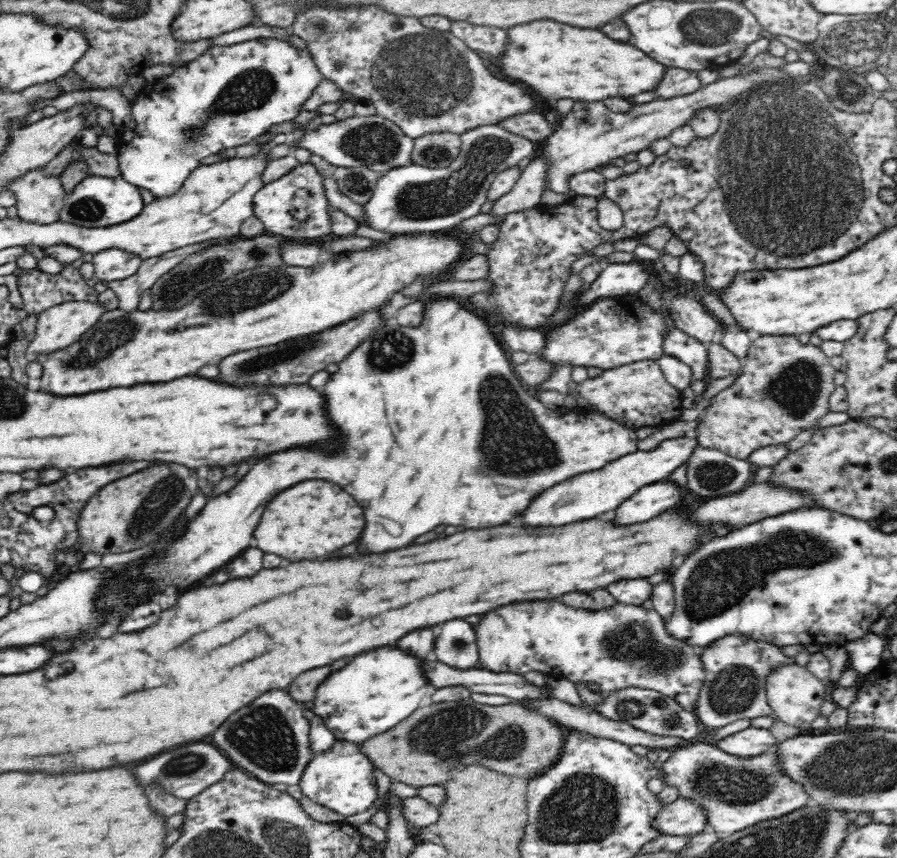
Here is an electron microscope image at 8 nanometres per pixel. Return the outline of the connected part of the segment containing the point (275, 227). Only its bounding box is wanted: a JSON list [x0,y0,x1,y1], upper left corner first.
[253,163,331,240]

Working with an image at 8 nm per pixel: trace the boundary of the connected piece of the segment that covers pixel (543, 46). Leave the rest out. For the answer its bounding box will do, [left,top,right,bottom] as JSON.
[498,20,664,102]

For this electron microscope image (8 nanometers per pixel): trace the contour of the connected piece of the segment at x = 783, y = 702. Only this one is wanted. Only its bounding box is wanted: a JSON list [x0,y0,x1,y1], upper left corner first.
[766,663,828,730]

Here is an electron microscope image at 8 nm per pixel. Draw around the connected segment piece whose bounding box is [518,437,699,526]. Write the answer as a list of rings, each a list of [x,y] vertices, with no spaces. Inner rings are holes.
[[[691,437],[664,440],[654,450],[627,454],[624,458],[610,462],[602,470],[586,472],[568,482],[560,482],[550,490],[546,490],[544,494],[536,496],[530,502],[530,506],[520,514],[518,520],[522,522],[522,526],[564,526],[564,524],[596,518],[598,514],[608,510],[616,510],[626,498],[630,498],[642,486],[669,478],[674,470],[686,464],[690,452],[698,444],[697,439]]]

